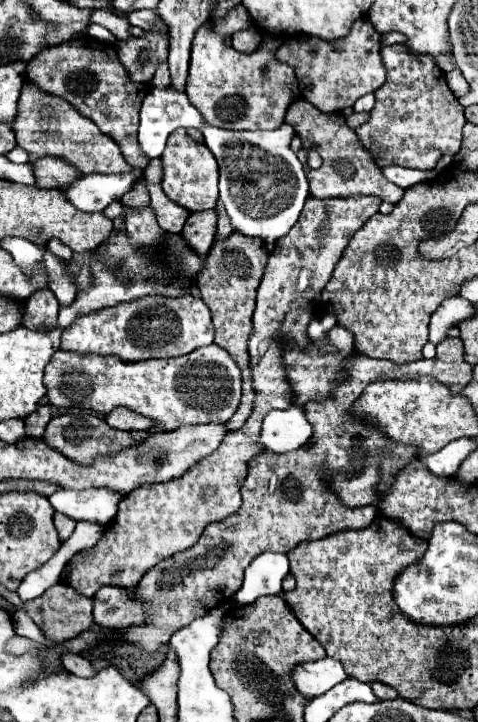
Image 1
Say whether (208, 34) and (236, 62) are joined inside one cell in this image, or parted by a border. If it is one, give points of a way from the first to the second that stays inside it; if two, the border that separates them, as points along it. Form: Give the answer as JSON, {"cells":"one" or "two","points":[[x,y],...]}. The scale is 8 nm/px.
{"cells":"one","points":[[220,62]]}

